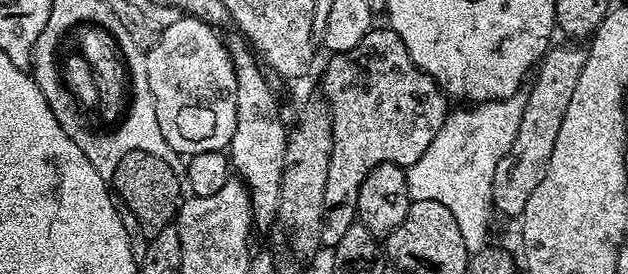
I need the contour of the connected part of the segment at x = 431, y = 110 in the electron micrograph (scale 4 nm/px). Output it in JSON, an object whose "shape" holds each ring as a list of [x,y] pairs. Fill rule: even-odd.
{"shape":[[[389,26],[371,27],[370,33],[352,50],[335,52],[322,72],[324,103],[330,109],[334,145],[331,148],[328,182],[324,186],[324,218],[322,219],[322,248],[333,249],[344,238],[344,230],[355,223],[358,210],[358,191],[366,175],[381,164],[409,168],[432,146],[432,138],[444,126],[448,115],[448,97],[438,81],[422,72],[412,62],[404,42]]]}

